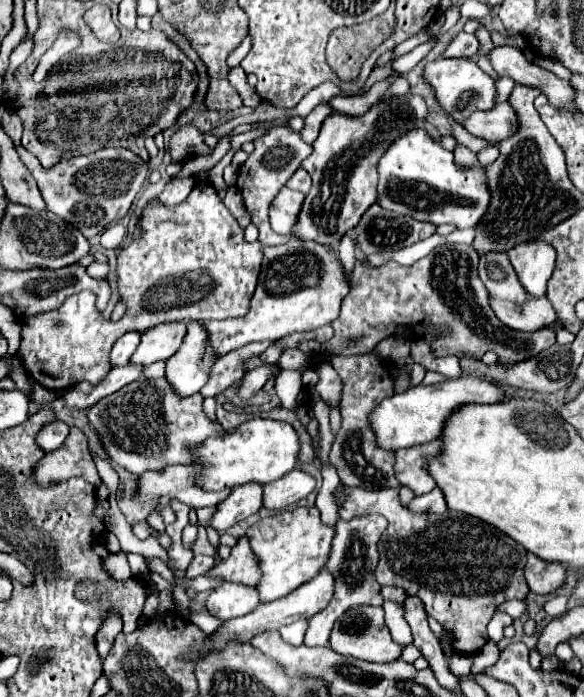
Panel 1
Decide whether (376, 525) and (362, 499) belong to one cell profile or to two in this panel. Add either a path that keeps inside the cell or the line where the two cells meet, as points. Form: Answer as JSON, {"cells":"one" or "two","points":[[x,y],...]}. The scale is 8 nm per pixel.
{"cells":"two","points":[[338,513],[346,521],[349,521],[352,517],[361,517],[369,514],[378,514],[387,519],[387,531],[378,543],[380,560],[377,565]]}

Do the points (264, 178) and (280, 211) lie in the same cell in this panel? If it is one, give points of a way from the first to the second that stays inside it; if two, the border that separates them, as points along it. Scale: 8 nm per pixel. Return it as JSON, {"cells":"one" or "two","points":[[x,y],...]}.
{"cells":"two","points":[[286,187],[271,202],[269,220],[271,228],[277,234],[291,236]]}

